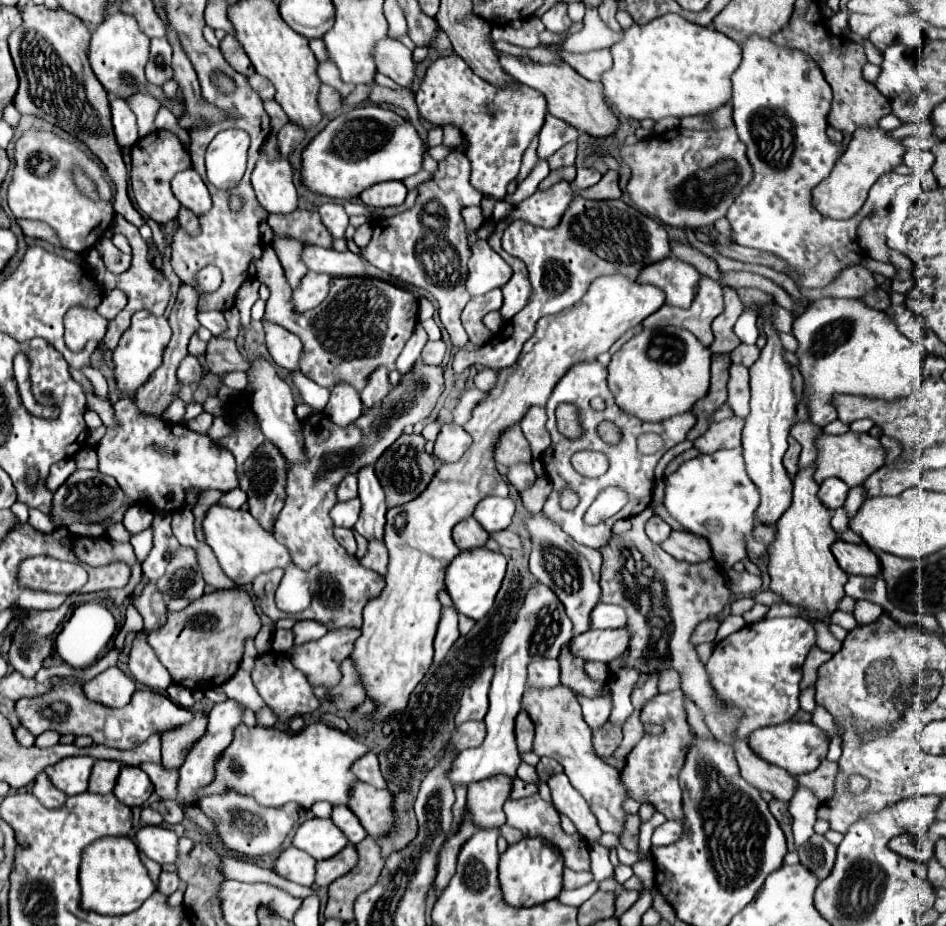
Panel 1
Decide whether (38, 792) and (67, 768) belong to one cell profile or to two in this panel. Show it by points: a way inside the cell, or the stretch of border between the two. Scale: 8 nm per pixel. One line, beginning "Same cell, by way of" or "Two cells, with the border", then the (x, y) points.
Two cells, with the border (43, 773), (49, 777), (55, 788), (67, 794), (68, 797)

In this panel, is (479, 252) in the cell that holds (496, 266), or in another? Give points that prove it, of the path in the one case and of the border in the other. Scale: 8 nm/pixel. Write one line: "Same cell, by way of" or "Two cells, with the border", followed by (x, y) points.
Same cell, by way of (486, 262)

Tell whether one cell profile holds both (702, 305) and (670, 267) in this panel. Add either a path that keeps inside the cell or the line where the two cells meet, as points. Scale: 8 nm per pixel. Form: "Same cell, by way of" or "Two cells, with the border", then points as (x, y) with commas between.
Two cells, with the border (665, 305), (682, 309), (690, 308), (698, 292), (698, 281), (700, 275)

